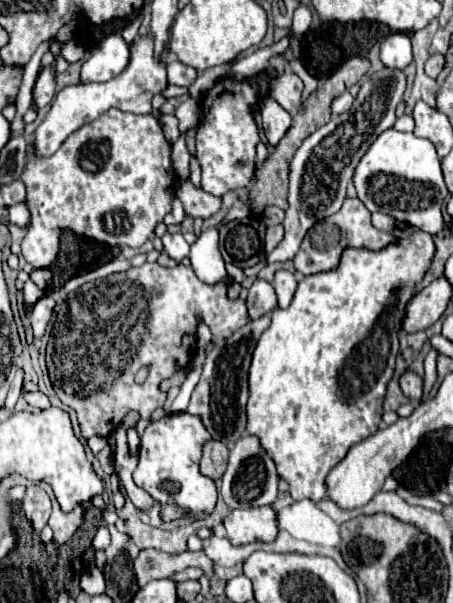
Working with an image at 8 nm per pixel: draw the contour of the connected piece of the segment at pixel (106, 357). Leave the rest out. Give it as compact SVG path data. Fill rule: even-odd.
M145 262L139 268L129 268L127 272L83 284L67 296L59 306L51 338L47 342L47 370L53 390L61 402L77 412L81 434L85 438L109 436L129 410L137 410L143 420L151 420L151 414L157 408L163 408L167 392L159 386L191 362L199 318L211 328L215 338L227 338L249 322L245 302L231 300L227 296L227 282L217 282L213 286L205 284L195 276L193 268L183 264L165 268L157 262ZM147 364L151 366L147 380L143 384L135 384L135 374Z

